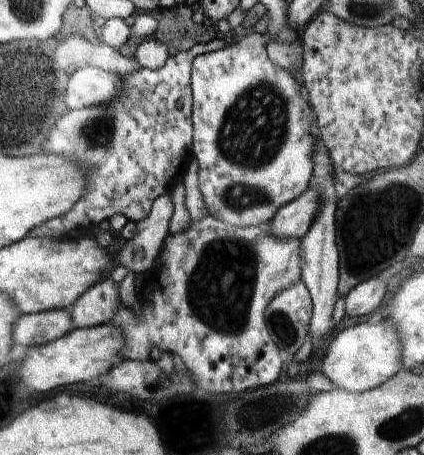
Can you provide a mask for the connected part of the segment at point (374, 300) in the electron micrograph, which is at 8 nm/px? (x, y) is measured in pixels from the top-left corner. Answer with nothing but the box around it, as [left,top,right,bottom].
[345,280,385,318]

